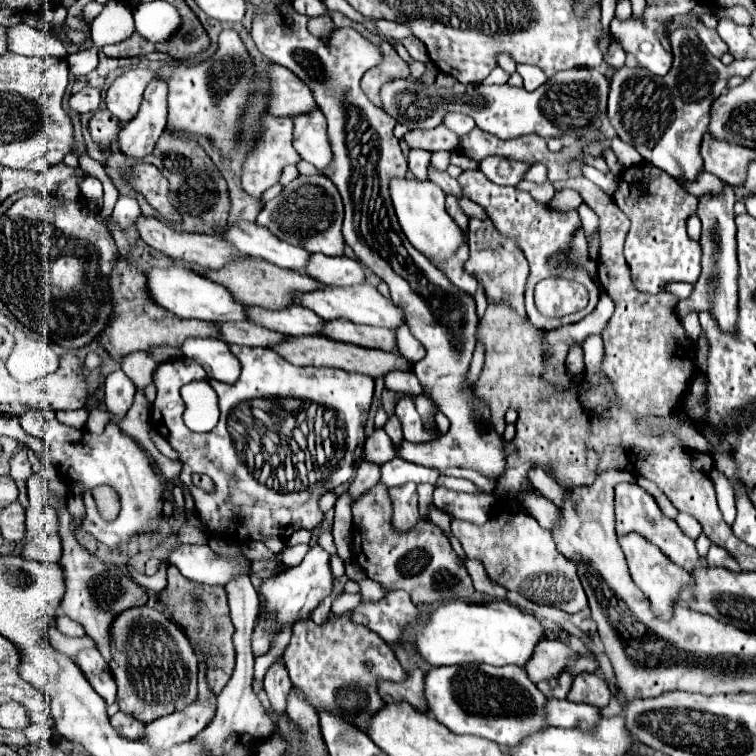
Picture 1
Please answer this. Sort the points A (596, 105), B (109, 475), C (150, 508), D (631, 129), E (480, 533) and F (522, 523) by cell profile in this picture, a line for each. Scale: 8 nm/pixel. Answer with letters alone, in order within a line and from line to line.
A
B C
D
E F

